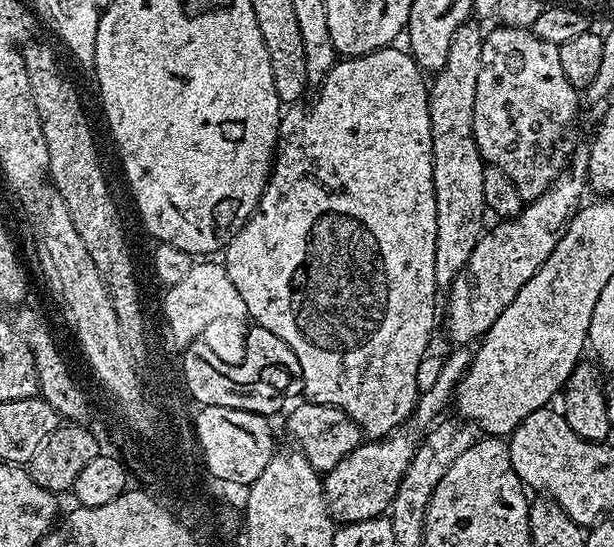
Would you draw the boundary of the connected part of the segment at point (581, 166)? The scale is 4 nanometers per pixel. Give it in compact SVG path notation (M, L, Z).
M581 151L574 157L572 154L567 171L562 172L544 195L528 202L518 217L498 220L493 230L482 232L471 257L447 289L449 302L443 305L443 325L445 321L454 346L465 347L470 344L468 341L476 342L484 337L491 323L507 311L507 303L519 295L523 283L543 267L547 255L555 251L555 243L559 243L569 220L582 204L585 189L587 193L588 172L588 152Z

